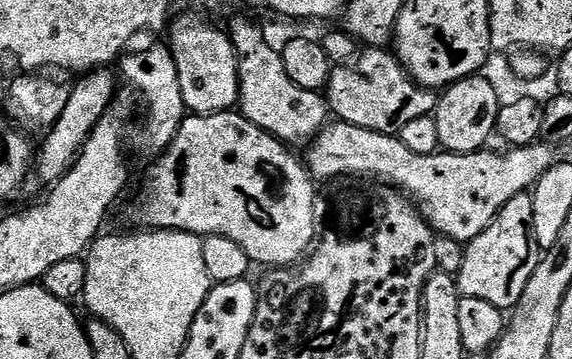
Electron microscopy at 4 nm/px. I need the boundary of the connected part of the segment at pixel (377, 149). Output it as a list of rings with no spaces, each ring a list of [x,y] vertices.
[[[338,119],[326,124],[325,128],[312,138],[311,144],[313,146],[309,149],[309,161],[307,160],[310,177],[318,182],[333,181],[336,177],[357,173],[353,175],[360,175],[365,179],[376,179],[394,189],[399,189],[416,202],[425,220],[442,238],[450,237],[453,241],[461,241],[460,243],[468,243],[480,237],[481,232],[497,218],[498,211],[507,202],[515,199],[515,195],[532,190],[538,179],[555,164],[555,157],[553,157],[555,149],[548,143],[528,145],[522,149],[510,148],[505,151],[509,153],[438,151],[431,155],[415,155],[411,147],[403,147],[400,136],[364,130],[363,127],[351,126]]]

